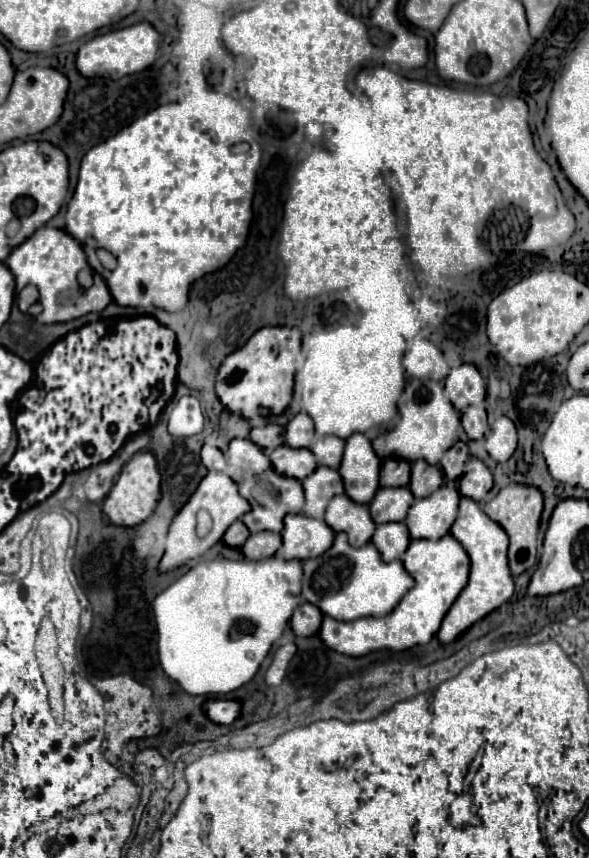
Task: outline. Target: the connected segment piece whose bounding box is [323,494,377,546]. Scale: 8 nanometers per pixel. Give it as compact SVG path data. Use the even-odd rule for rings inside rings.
M345 494L331 500L323 520L327 520L335 532L347 532L351 544L355 546L367 544L377 528L377 524L371 520L369 506L355 502Z

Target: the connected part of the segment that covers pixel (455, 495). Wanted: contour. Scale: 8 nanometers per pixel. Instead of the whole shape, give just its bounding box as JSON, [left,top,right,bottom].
[405,482,461,540]

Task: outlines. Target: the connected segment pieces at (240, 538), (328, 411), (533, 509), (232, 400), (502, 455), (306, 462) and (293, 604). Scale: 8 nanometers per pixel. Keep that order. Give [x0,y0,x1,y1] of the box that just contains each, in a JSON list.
[[223,520,249,548],[303,324,407,440],[483,484,543,576],[215,326,299,418],[487,416,517,462],[269,444,317,478],[153,556,301,696]]

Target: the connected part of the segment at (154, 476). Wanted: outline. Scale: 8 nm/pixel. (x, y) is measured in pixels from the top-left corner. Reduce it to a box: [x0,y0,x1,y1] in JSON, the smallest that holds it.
[103,450,161,526]

